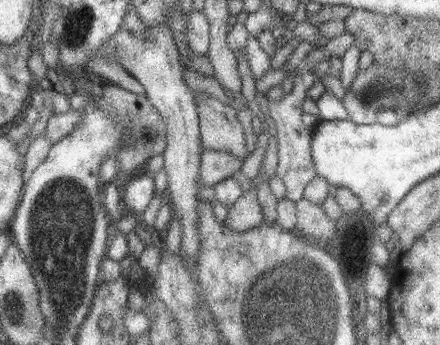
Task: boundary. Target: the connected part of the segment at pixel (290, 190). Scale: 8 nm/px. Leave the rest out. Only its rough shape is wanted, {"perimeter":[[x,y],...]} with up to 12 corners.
{"perimeter":[[291,75],[281,99],[265,97],[286,200],[301,199],[316,176],[301,104],[316,75]]}

